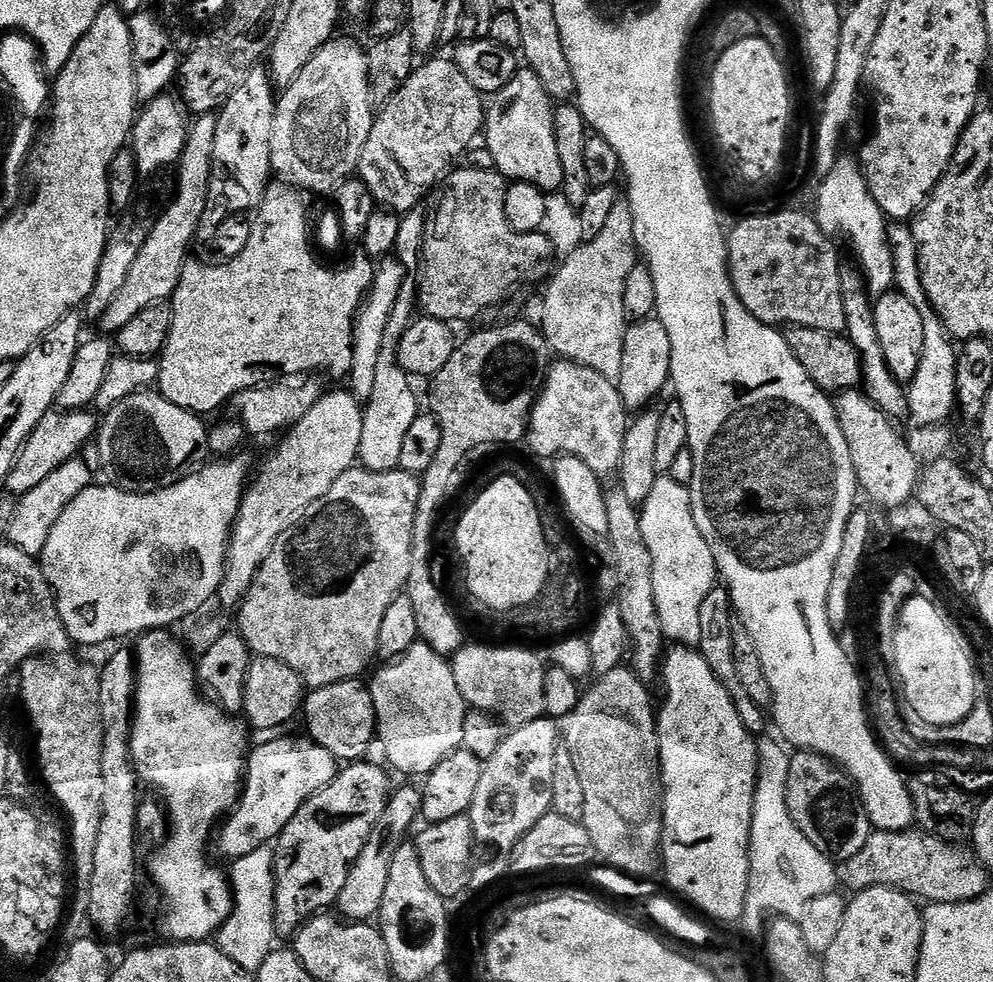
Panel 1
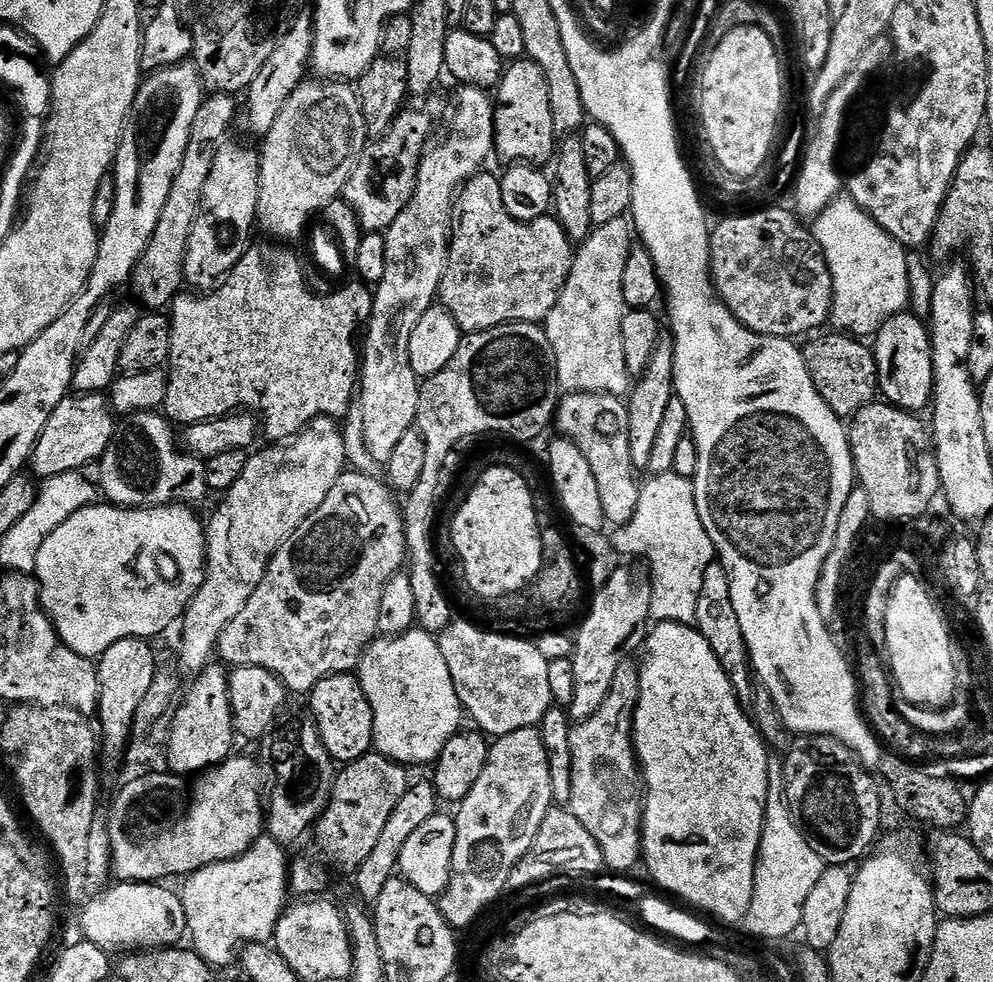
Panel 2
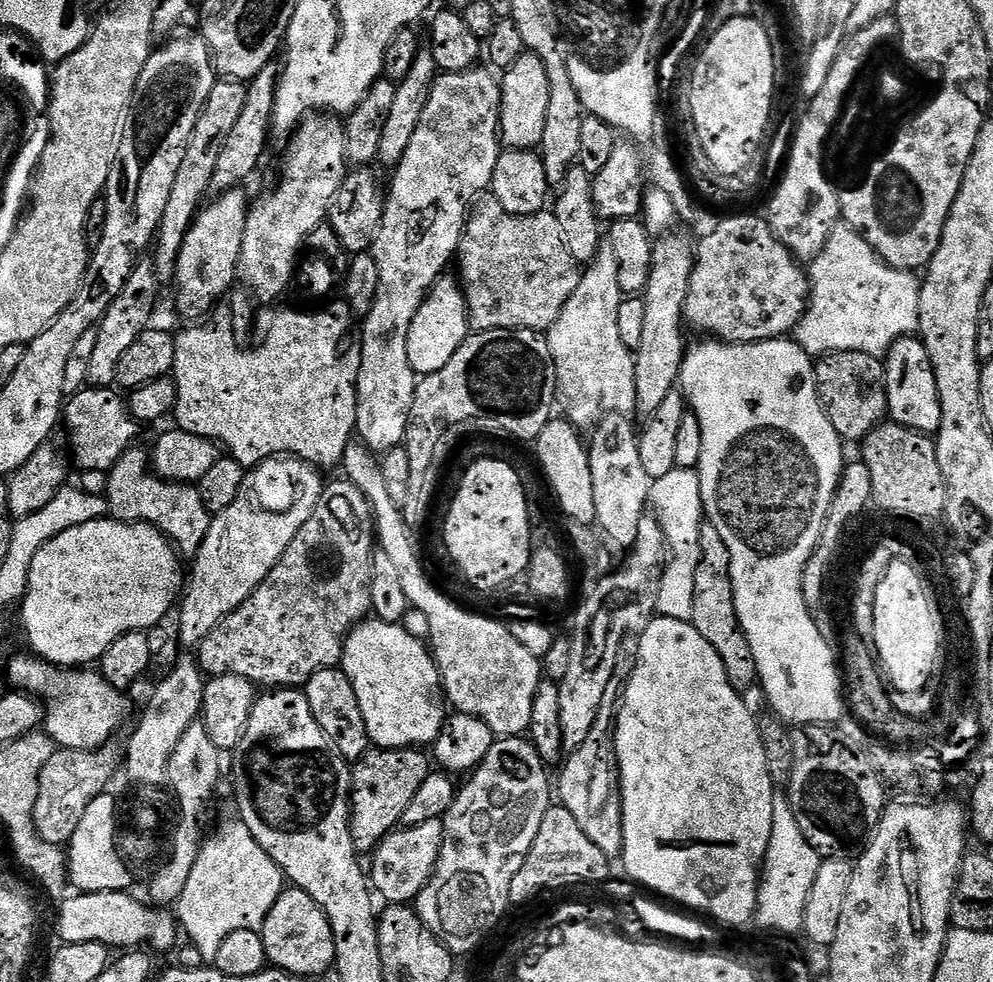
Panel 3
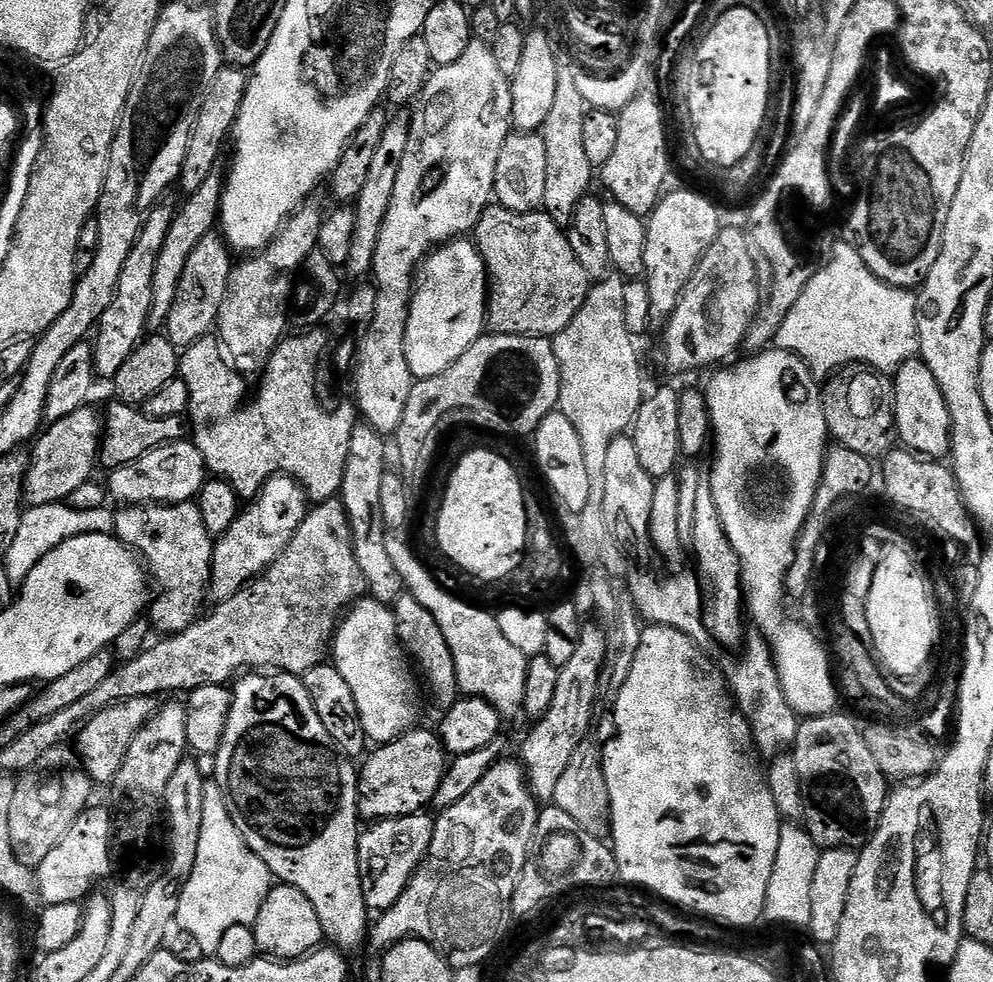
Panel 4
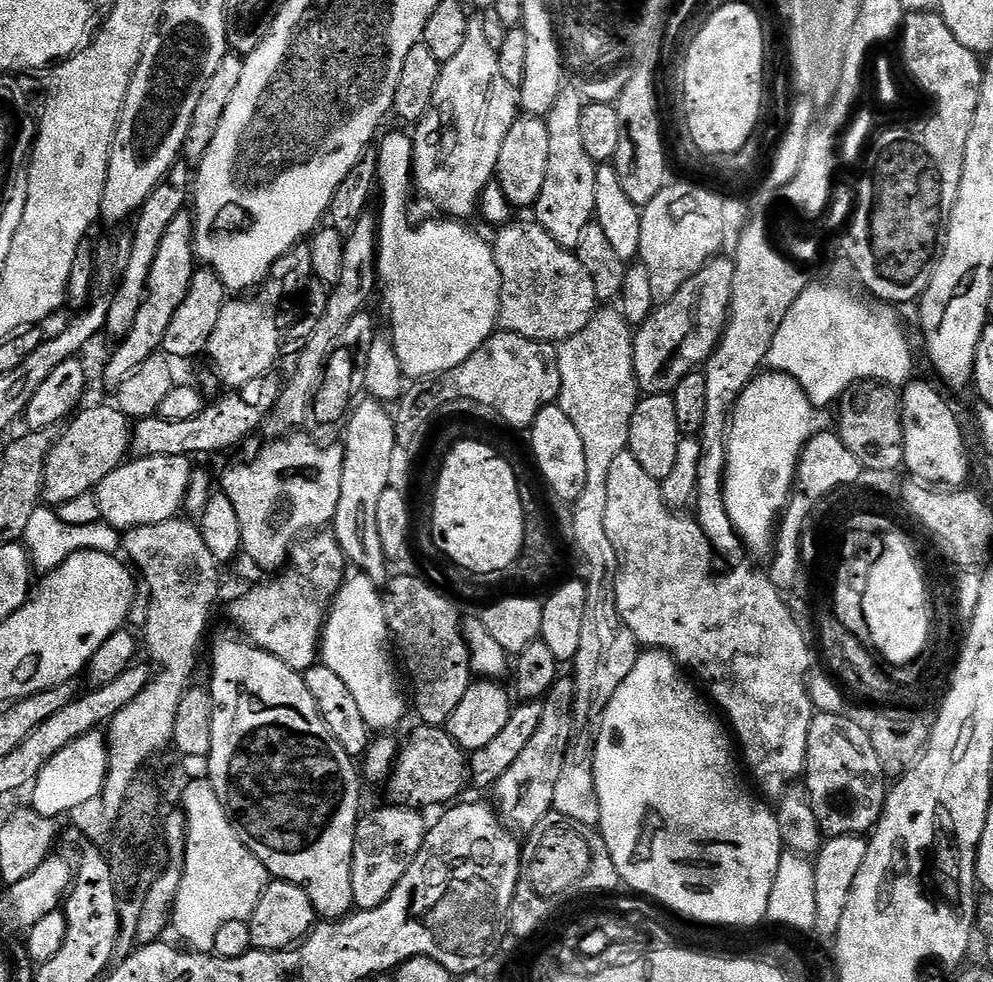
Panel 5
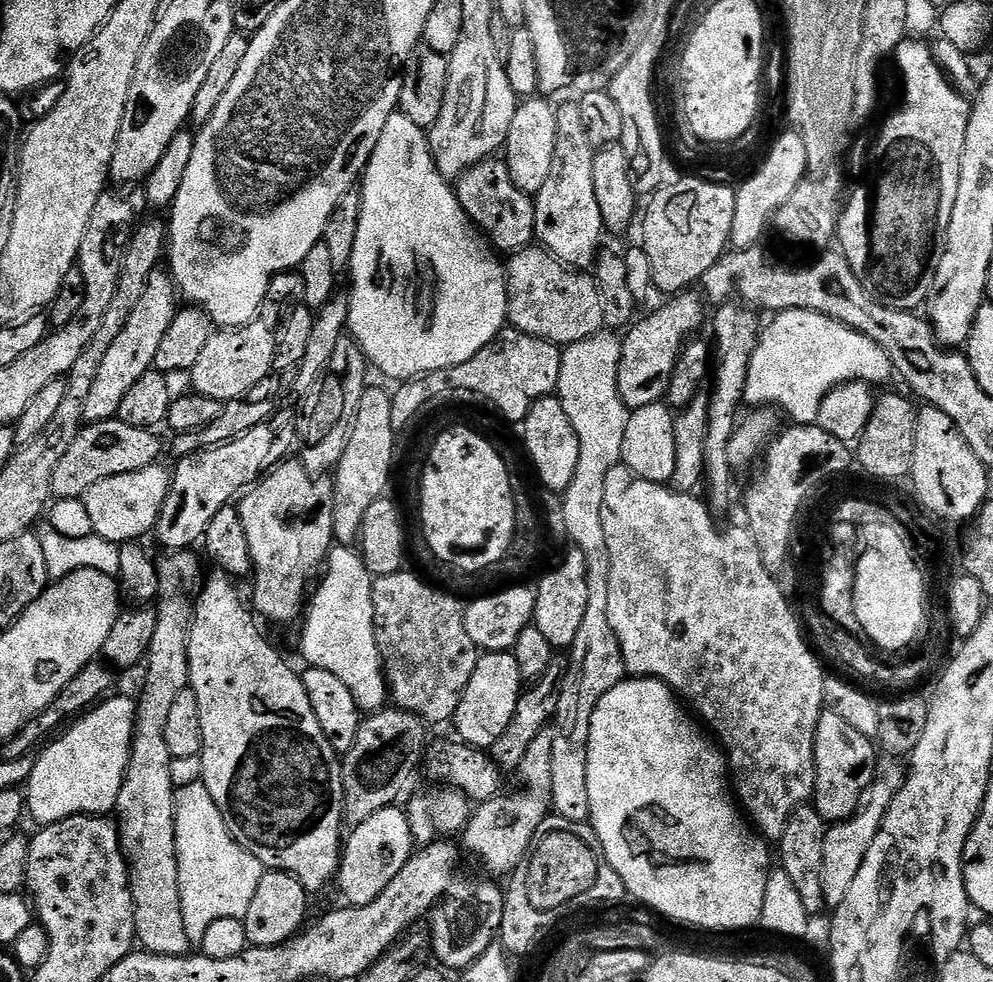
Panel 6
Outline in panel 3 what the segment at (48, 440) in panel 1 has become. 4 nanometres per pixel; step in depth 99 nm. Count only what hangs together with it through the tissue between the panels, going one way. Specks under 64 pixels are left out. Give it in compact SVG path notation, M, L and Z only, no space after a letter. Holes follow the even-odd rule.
M85 387L63 405L62 424L68 427L68 444L72 447L70 460L84 472L107 474L122 458L122 454L133 447L138 422L128 412L125 397L115 387Z

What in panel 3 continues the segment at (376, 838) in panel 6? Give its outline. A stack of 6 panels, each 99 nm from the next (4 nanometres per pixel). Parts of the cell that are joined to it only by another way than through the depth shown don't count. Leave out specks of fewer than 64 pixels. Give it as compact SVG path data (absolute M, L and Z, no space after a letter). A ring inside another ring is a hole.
M443 819L422 822L413 828L389 832L371 857L373 860L372 872L370 868L370 884L378 893L379 899L381 896L385 900L383 903L388 906L411 905L416 895L428 885L430 878L436 873L436 863L443 845Z

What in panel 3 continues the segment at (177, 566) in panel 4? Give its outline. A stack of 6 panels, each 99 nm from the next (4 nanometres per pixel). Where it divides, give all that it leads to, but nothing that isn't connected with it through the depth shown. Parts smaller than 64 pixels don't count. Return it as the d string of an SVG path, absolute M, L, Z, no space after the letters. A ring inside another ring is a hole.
M129 450L107 473L106 495L111 515L127 524L149 524L172 541L177 553L195 557L212 525L213 513L206 510L199 487L174 484L150 471L150 460L137 450Z

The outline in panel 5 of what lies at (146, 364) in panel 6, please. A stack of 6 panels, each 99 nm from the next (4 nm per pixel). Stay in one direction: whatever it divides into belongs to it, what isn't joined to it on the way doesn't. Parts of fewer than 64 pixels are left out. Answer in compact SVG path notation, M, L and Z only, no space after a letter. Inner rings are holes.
M185 210L170 221L170 226L166 226L166 235L158 245L158 254L154 254L154 266L150 266L150 278L148 288L144 291L142 310L138 310L138 318L134 318L130 334L126 334L124 339L115 345L116 349L104 368L104 384L108 390L114 390L122 382L126 382L126 378L130 378L130 374L134 374L134 370L138 370L138 366L146 362L146 358L157 355L163 349L166 330L170 327L178 306L182 306L186 299L186 290L190 290L190 282L197 267L196 217L191 211Z

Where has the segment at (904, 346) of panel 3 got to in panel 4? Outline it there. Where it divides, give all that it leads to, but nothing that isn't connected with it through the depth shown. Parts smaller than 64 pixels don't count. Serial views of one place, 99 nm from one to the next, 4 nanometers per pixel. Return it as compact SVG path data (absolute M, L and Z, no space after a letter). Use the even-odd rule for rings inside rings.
M919 358L906 361L894 373L894 399L896 402L896 436L899 443L910 452L925 458L944 458L949 455L952 446L952 427L950 426L950 410L946 410L946 398L942 398L942 390L938 390L938 378L930 374L930 366Z

